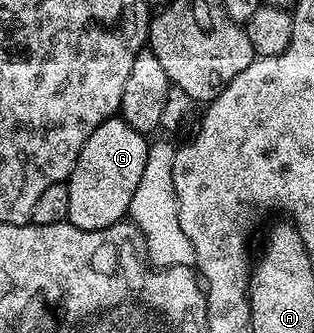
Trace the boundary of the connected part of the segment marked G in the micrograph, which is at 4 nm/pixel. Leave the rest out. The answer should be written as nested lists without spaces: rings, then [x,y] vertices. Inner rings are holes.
[[[113,115],[93,134],[89,134],[89,142],[81,146],[81,154],[71,171],[71,179],[66,181],[69,190],[69,214],[67,220],[81,230],[101,230],[120,223],[130,213],[133,193],[137,191],[137,182],[141,182],[141,173],[145,170],[149,140],[144,133],[138,132],[118,115]]]

